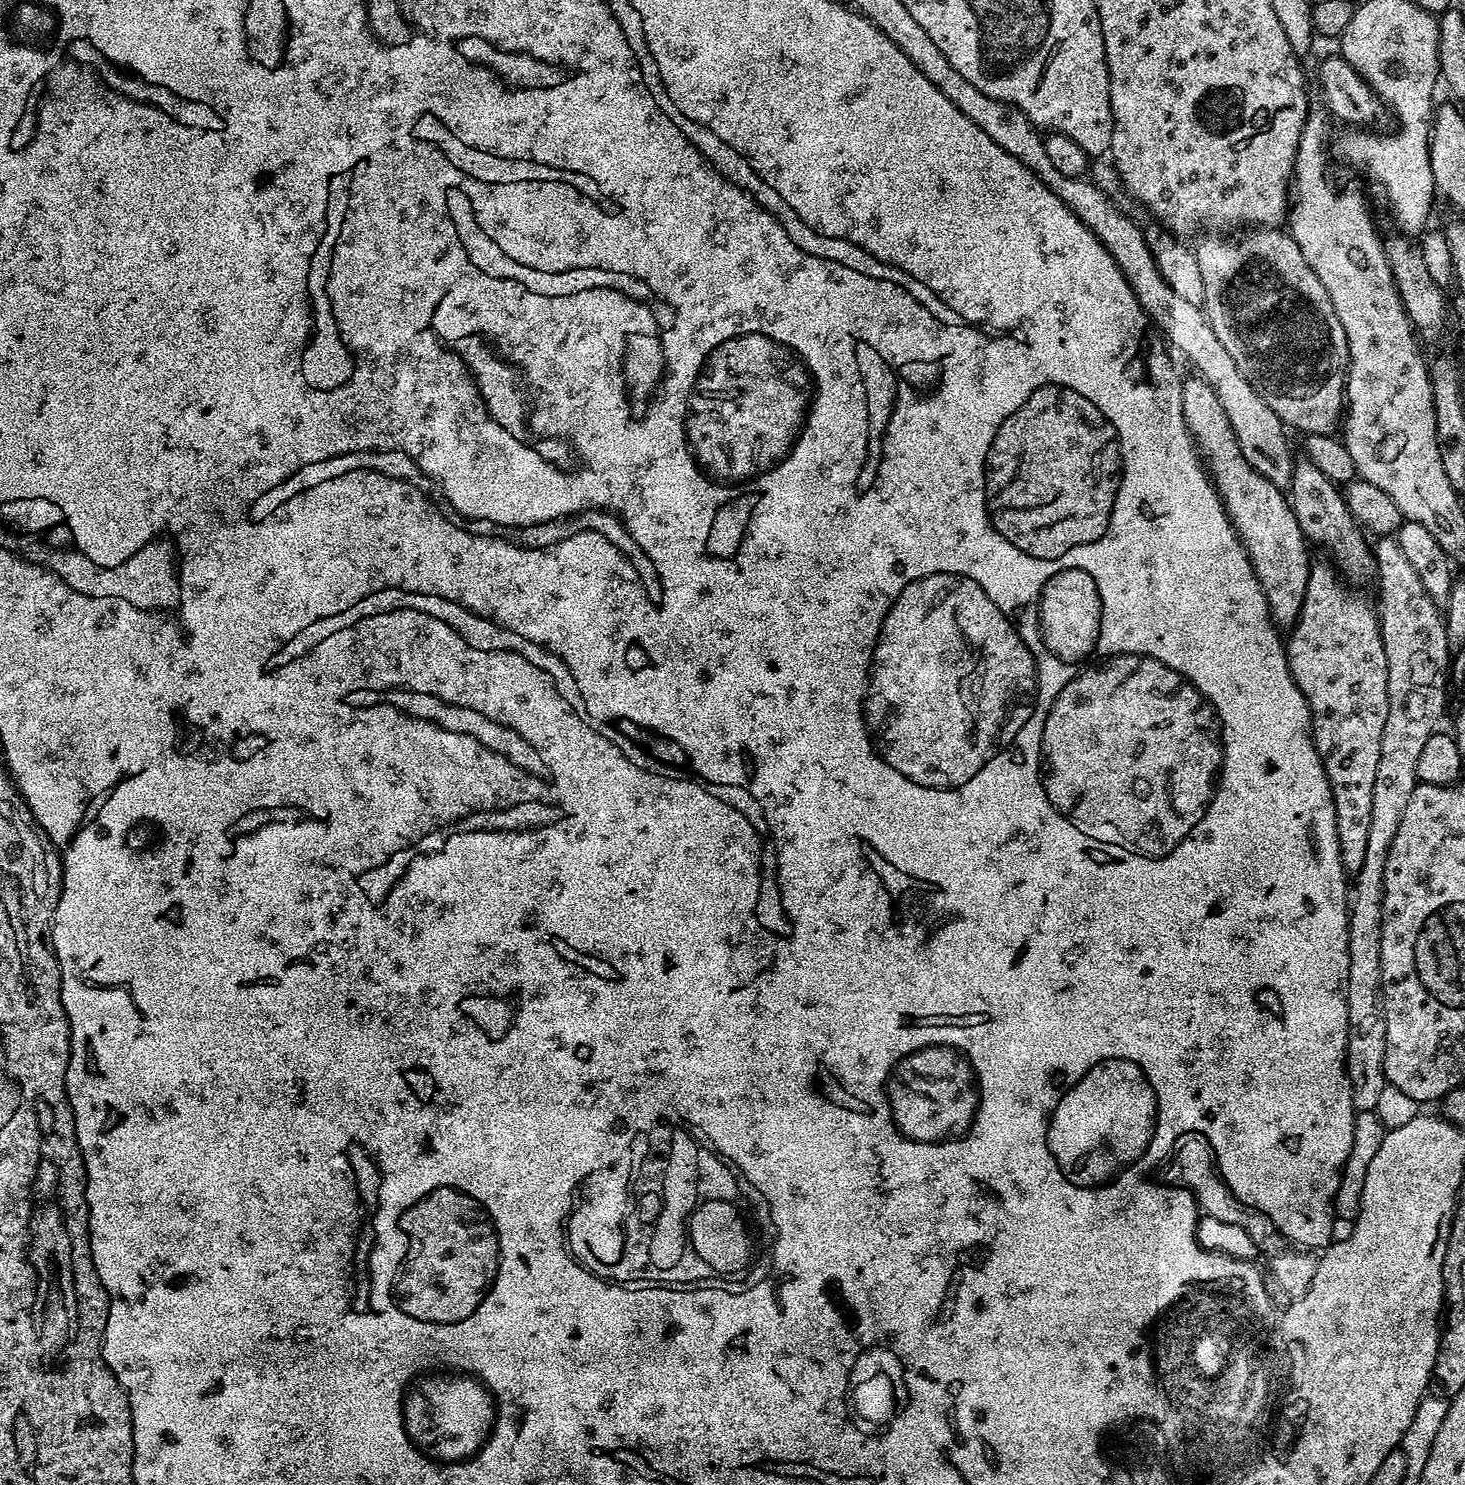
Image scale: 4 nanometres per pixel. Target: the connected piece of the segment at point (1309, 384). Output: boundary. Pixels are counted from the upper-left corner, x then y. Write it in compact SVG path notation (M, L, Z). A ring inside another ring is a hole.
M1252 226L1239 234L1232 234L1227 240L1224 234L1208 234L1200 245L1194 248L1198 262L1199 273L1202 274L1202 283L1205 286L1205 300L1203 310L1208 317L1208 325L1214 330L1218 342L1222 347L1230 350L1230 358L1234 358L1234 366L1242 370L1242 378L1254 386L1254 390L1278 414L1278 418L1289 429L1297 428L1300 434L1326 434L1333 435L1341 427L1342 417L1346 412L1346 377L1348 375L1348 343L1346 342L1346 330L1342 330L1342 322L1338 322L1338 314L1334 310L1334 302L1330 302L1330 294L1326 286L1322 286L1322 278L1310 270L1310 262L1302 258L1302 250L1298 250L1298 242L1287 231L1280 228L1265 228L1263 226Z

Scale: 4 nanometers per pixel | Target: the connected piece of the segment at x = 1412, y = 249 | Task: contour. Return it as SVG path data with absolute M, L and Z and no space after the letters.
M1399 230L1393 233L1393 236L1383 237L1384 253L1390 262L1390 274L1394 274L1394 283L1400 300L1419 339L1425 345L1428 343L1434 351L1440 352L1448 340L1448 300L1444 297L1445 289L1438 282L1434 282L1426 262L1422 262L1419 243Z

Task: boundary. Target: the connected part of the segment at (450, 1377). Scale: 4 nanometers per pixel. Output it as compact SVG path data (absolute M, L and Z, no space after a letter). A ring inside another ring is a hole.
M432 1360L432 1364L416 1368L400 1388L400 1432L404 1432L408 1448L435 1468L460 1468L460 1464L480 1460L480 1452L492 1444L499 1425L500 1396L476 1368Z

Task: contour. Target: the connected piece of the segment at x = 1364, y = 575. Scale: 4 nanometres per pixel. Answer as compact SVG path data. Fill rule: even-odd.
M1300 458L1293 463L1292 483L1288 485L1286 495L1292 505L1294 518L1298 518L1298 526L1305 541L1313 545L1321 544L1326 551L1332 552L1331 563L1349 585L1373 583L1377 579L1376 554L1365 529L1350 514L1343 491L1333 480L1326 478L1326 474L1322 474L1322 470L1314 466L1314 462Z

